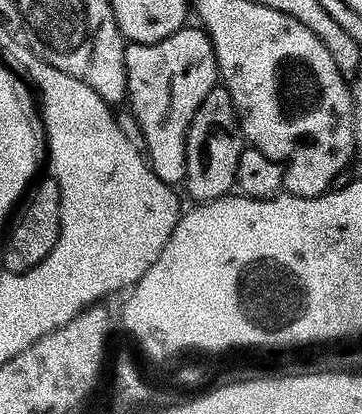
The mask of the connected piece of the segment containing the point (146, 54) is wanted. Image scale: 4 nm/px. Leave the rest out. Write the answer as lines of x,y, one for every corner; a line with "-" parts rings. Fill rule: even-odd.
183,28
170,38
157,42
154,46
127,45
126,79
130,85
128,99
130,98
131,106
129,109
140,124
147,144
154,144
157,138
162,142
181,143
188,136
196,112
200,112
200,104
204,104
204,100
208,100
208,92
212,92
215,86
219,85
218,61
212,40
205,30
190,29

